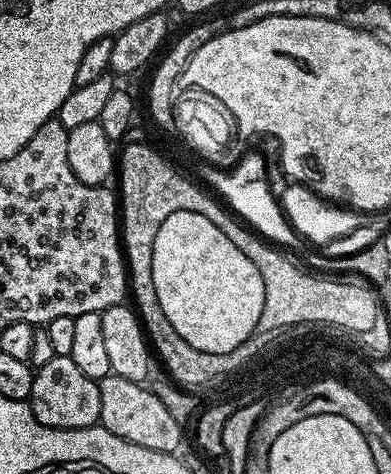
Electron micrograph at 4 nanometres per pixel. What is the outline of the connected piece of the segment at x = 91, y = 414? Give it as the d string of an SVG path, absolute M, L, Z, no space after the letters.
M54 355L47 365L36 368L27 402L37 420L48 427L96 427L101 418L98 380L82 373L69 355Z

